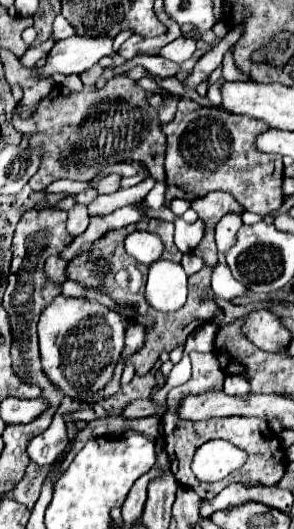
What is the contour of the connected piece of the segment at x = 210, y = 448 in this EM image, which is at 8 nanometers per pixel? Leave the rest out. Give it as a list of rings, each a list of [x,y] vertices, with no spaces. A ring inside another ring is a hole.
[[[206,442],[194,454],[192,472],[204,482],[216,482],[238,470],[244,458],[244,450],[232,446],[230,442]]]

